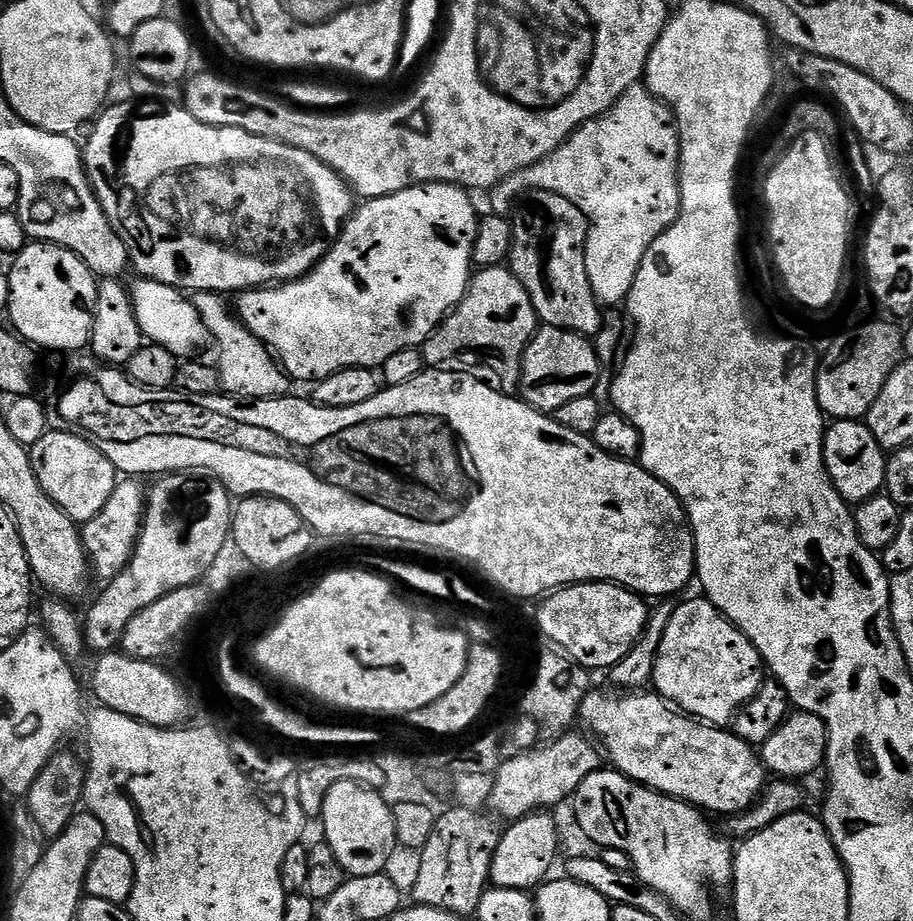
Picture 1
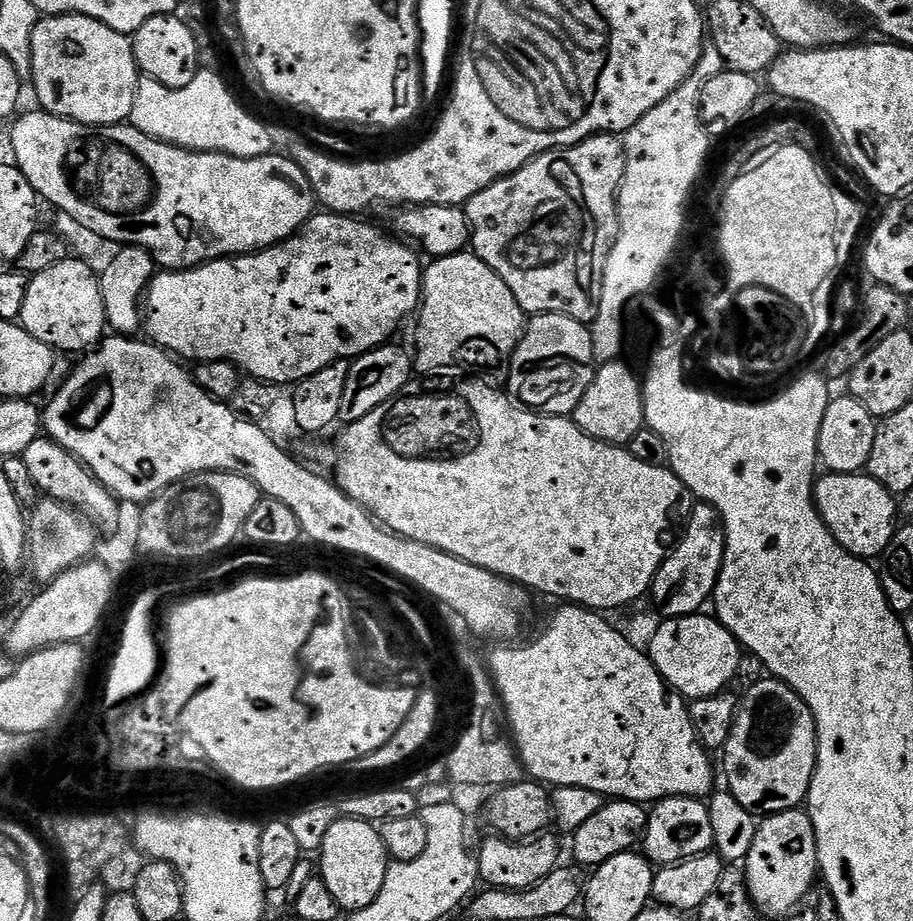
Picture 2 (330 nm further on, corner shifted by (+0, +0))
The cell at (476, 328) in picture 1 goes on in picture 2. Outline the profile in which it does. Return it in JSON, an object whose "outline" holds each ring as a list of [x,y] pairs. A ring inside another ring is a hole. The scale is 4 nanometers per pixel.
{"outline":[[[471,250],[441,256],[431,263],[422,272],[415,371],[436,374],[439,368],[452,368],[456,362],[472,368],[489,368],[492,372],[507,369],[526,327],[526,314],[510,286]]]}

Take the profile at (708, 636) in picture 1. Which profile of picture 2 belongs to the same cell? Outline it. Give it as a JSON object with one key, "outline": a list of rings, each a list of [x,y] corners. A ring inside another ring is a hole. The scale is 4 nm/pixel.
{"outline":[[[704,615],[665,619],[646,653],[665,684],[689,701],[725,691],[740,668],[740,641],[719,620]]]}

